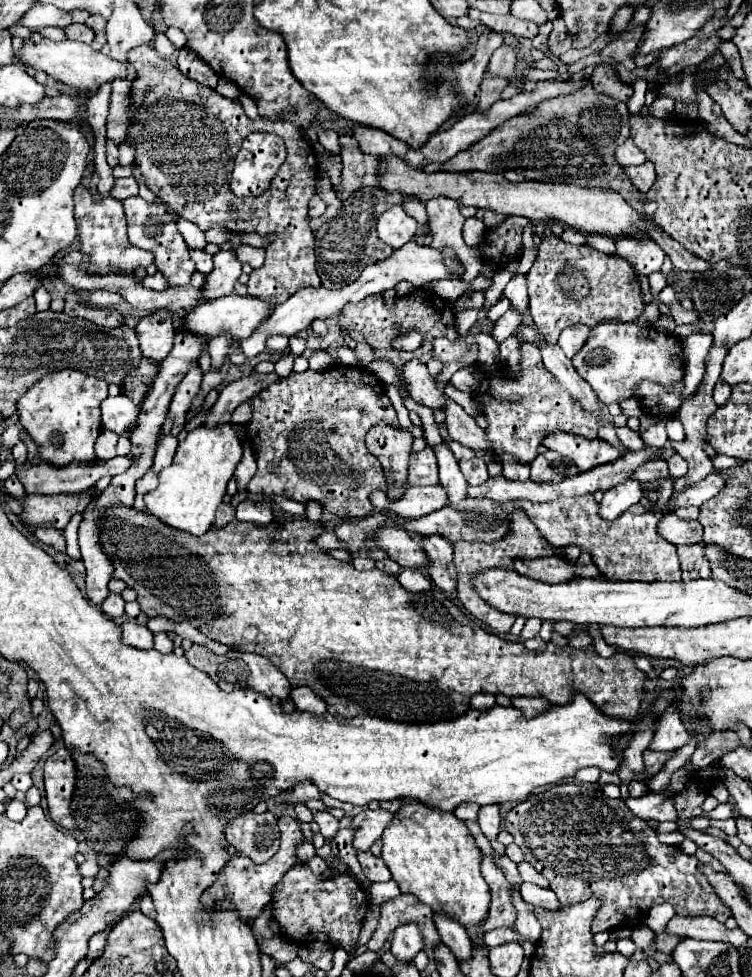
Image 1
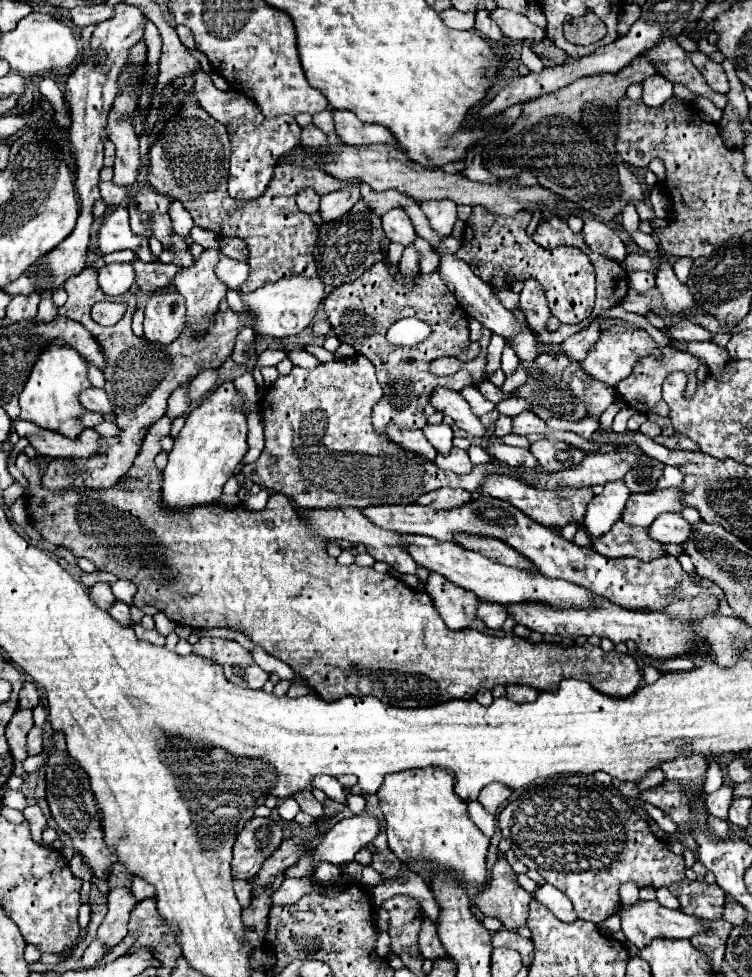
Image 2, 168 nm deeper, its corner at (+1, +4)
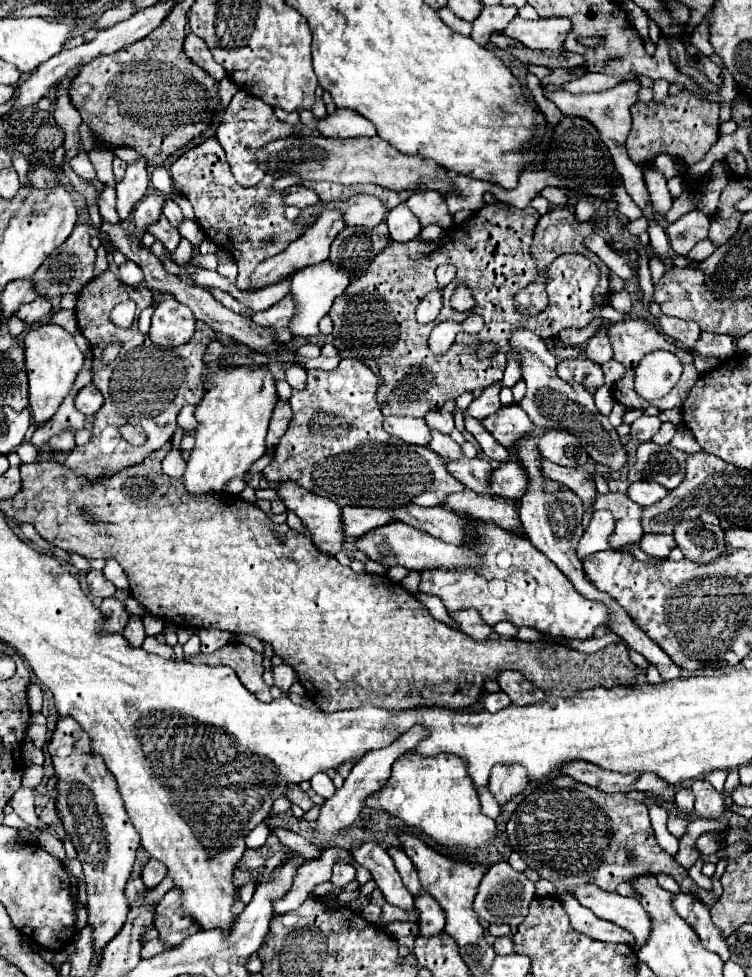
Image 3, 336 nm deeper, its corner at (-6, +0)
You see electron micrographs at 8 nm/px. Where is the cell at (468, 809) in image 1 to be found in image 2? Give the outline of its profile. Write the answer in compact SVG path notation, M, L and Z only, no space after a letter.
M478 801L468 803L468 811L470 811L470 819L476 823L476 827L482 829L484 835L492 837L494 835L494 815L490 815Z

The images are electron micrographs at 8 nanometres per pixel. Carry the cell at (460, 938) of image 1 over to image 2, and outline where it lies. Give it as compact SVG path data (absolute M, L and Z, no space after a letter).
M404 865L400 867L398 875L400 875L398 879L388 879L388 881L380 883L378 887L374 887L374 891L372 891L374 903L380 905L382 901L386 901L394 895L408 895L408 897L414 897L420 903L424 915L428 915L432 921L436 921L438 913L440 913L440 907L438 907L432 891L428 887L428 883L420 875L406 869Z

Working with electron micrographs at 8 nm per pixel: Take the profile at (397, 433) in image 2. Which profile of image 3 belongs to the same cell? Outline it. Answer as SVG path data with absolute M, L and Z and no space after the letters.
M385 417L383 427L389 435L395 435L397 439L403 439L411 445L427 445L431 439L429 427L425 425L425 419L415 417Z

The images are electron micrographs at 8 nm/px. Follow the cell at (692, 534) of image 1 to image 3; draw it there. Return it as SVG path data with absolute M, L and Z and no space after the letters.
M643 535L639 547L653 557L667 557L673 547L677 547L673 535Z

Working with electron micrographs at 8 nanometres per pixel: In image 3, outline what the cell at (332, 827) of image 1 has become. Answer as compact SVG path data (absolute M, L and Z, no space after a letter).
M293 785L293 787L287 789L287 797L289 797L295 805L299 805L303 811L309 811L311 807L315 807L315 803L311 801L311 797L309 797L305 791L301 791L297 785Z

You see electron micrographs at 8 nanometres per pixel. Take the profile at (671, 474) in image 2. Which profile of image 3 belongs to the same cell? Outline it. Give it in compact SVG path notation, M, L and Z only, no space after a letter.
M631 483L627 495L629 499L633 499L639 505L653 505L657 501L661 501L663 497L667 497L671 491L667 487L659 487L659 483Z

